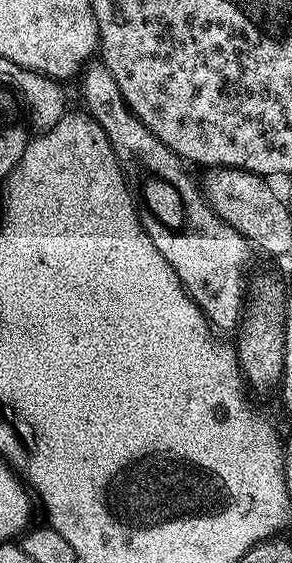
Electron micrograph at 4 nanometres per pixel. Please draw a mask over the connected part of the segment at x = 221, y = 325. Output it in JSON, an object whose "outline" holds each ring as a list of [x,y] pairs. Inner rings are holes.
{"outline":[[[95,59],[82,70],[79,81],[79,93],[83,96],[86,112],[105,131],[109,143],[113,147],[115,157],[123,169],[123,176],[127,179],[127,187],[131,196],[135,198],[136,206],[140,212],[139,222],[145,227],[149,239],[153,239],[153,247],[165,255],[165,263],[177,271],[177,279],[185,287],[192,299],[201,307],[208,321],[216,330],[234,330],[239,324],[241,306],[245,301],[245,276],[243,277],[243,264],[247,261],[249,242],[233,227],[224,222],[210,208],[204,200],[200,188],[187,178],[184,162],[165,143],[161,143],[146,127],[134,116],[127,104],[123,101],[121,91],[117,87],[117,79],[103,65],[102,60]]]}

